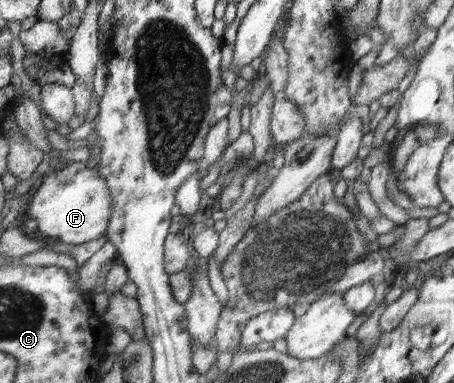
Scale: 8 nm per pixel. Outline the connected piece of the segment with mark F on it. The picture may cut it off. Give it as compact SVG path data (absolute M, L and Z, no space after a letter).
M69 163L65 168L43 177L32 191L29 216L37 222L38 236L70 245L87 244L106 236L114 205L105 179L89 163Z

